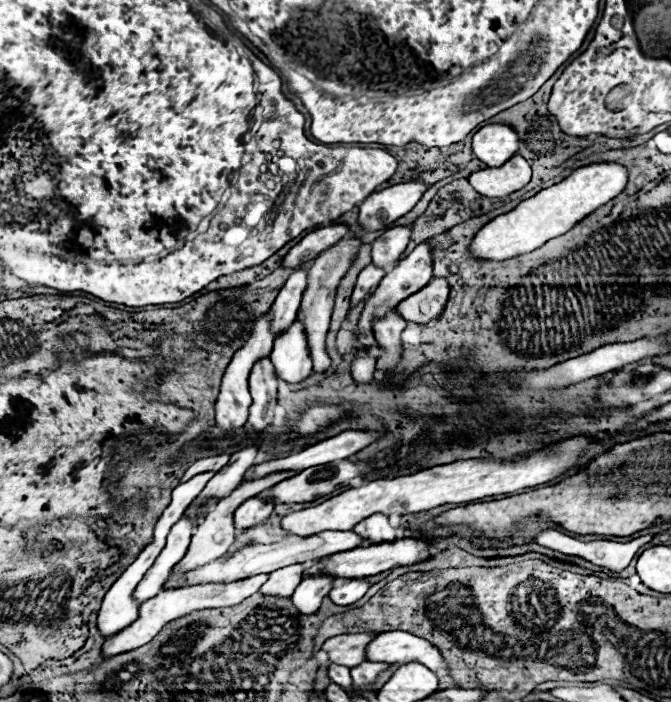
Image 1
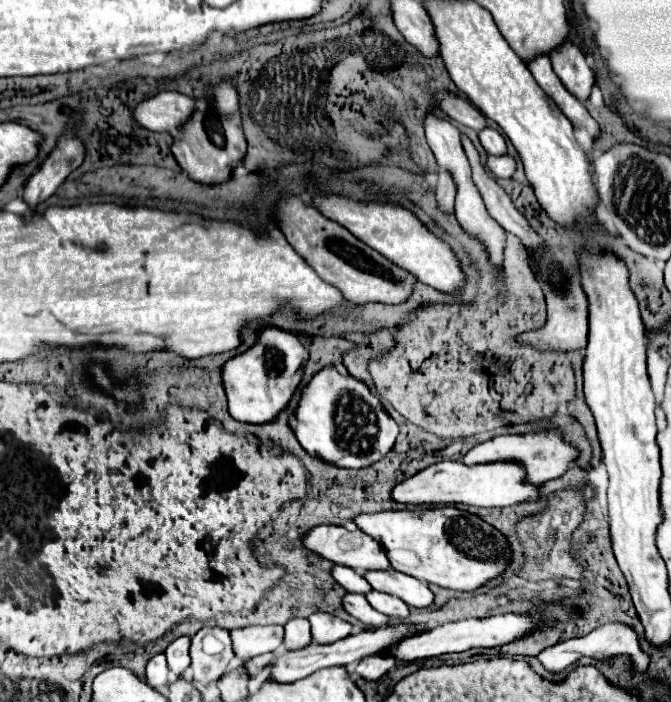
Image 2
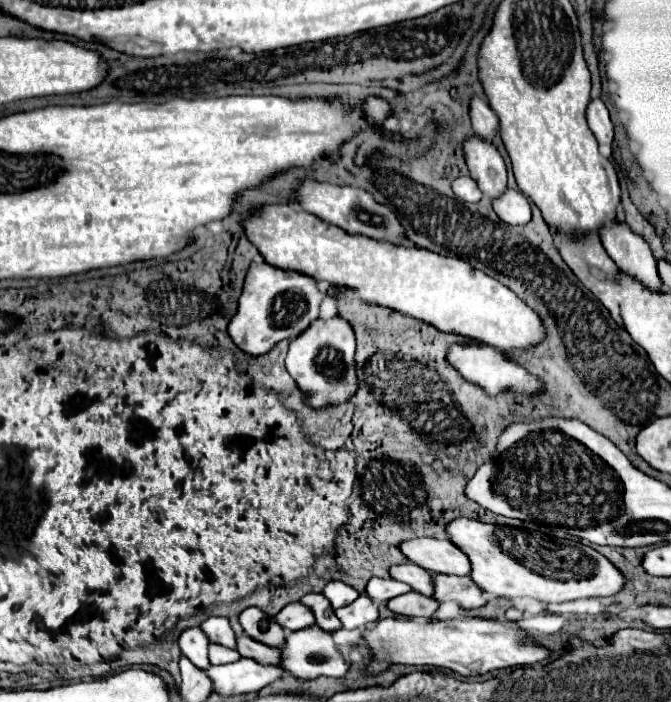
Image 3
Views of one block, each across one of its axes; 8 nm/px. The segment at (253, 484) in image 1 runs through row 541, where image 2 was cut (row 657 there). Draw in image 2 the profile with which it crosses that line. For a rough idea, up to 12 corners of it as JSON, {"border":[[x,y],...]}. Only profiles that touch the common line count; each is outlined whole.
{"border":[[220,626],[192,636],[194,680],[218,682],[234,658],[230,632]]}

